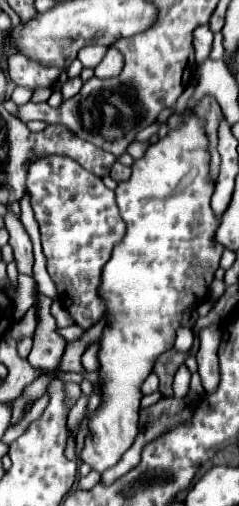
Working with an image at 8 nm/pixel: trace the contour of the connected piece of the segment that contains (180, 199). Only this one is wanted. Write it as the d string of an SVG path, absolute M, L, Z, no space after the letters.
M189 119L183 127L169 131L163 139L149 145L145 155L137 159L131 169L131 177L125 183L119 183L115 189L117 207L121 211L123 221L127 223L127 235L121 243L117 243L111 259L103 267L103 283L99 287L99 295L107 303L109 325L101 337L101 381L103 381L103 403L93 413L89 421L89 435L85 439L85 447L81 459L97 473L117 465L123 453L133 445L137 437L137 421L139 421L139 401L141 401L141 383L153 369L155 359L173 347L175 329L179 327L179 319L183 309L189 305L197 305L205 299L207 289L213 281L213 273L219 267L221 245L213 245L213 235L219 225L215 219L209 199L213 195L213 183L209 179L209 153L207 153L207 137L203 133L203 121Z

